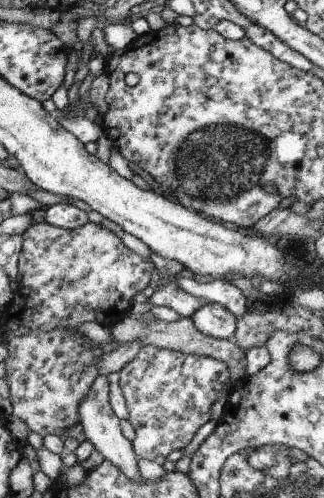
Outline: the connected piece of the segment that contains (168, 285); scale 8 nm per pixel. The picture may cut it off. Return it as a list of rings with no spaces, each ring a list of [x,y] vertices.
[[[158,274],[160,284],[154,287],[153,294],[147,299],[152,306],[165,306],[175,310],[179,316],[189,318],[206,300],[185,293],[177,286],[178,274]]]

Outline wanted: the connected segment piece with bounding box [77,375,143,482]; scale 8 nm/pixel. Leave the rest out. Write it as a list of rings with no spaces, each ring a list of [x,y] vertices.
[[[99,375],[95,380],[91,388],[89,388],[89,394],[81,400],[80,405],[77,406],[77,414],[79,414],[79,424],[81,424],[81,430],[83,434],[99,454],[103,456],[105,460],[111,462],[125,474],[125,478],[133,480],[133,482],[143,482],[137,465],[141,463],[133,452],[132,444],[123,437],[121,431],[119,431],[119,419],[114,415],[113,410],[108,402],[109,400],[109,382],[107,382],[106,375]]]

